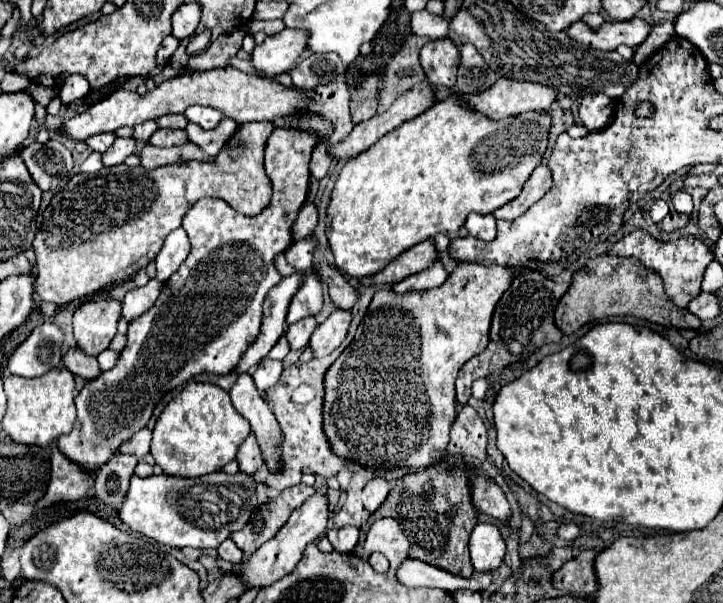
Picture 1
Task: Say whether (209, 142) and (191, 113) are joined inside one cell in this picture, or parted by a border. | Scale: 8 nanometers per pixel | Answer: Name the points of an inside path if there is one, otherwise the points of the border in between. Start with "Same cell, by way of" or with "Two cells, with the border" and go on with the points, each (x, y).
Two cells, with the border (190, 122), (197, 123), (197, 125), (200, 125), (203, 129), (211, 130), (217, 127), (217, 125), (221, 122), (221, 119), (223, 119), (224, 116)

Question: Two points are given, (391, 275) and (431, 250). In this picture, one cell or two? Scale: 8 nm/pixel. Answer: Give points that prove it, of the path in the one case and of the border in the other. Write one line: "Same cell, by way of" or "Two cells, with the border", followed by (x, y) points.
Same cell, by way of (392, 266)

